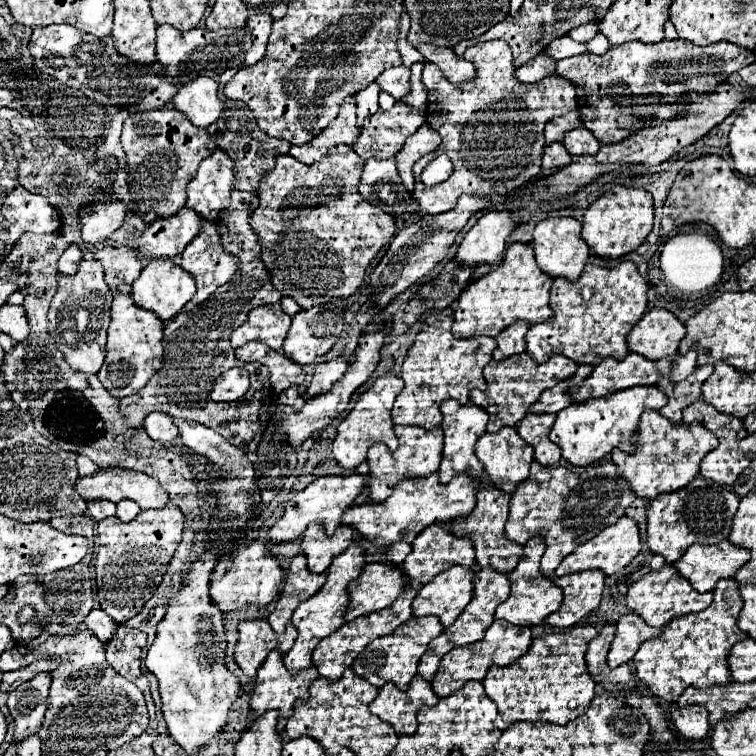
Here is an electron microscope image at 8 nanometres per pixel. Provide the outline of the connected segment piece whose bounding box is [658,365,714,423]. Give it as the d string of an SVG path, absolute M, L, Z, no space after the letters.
M702 365L702 367L696 367L696 371L690 377L686 377L684 381L678 381L678 383L666 381L664 385L660 381L658 387L666 389L664 393L668 397L668 403L660 409L660 415L670 419L672 423L680 423L682 409L700 399L700 387L712 375L712 369L714 369L714 365Z

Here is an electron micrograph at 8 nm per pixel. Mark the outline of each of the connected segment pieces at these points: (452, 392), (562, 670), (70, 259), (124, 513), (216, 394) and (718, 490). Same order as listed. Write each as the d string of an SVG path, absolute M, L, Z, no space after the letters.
M428 319L424 321L416 341L408 349L408 355L402 363L402 381L404 391L396 397L392 407L392 421L396 425L420 425L424 429L438 427L442 423L440 403L444 399L456 399L462 405L470 401L470 389L486 389L482 377L484 365L492 359L496 339L492 337L470 337L456 339L450 331L452 319Z
M590 625L588 627L574 627L564 633L540 635L538 639L532 641L528 653L522 655L520 663L512 663L506 667L498 667L498 665L490 667L488 675L482 683L484 683L486 695L498 705L498 719L494 721L496 727L502 731L514 721L548 721L548 723L564 725L564 723L576 719L578 715L582 715L588 709L592 697L596 695L596 683L590 677L588 667L586 667L586 659L584 659L588 643L596 635L598 635L598 631Z
M72 243L64 253L62 257L58 259L58 271L64 273L64 275L74 275L76 269L78 269L78 261L82 259L82 251L76 243Z
M118 501L116 503L116 509L118 509L116 517L120 521L132 521L140 513L140 507L134 501Z
M230 369L224 375L220 375L212 387L212 399L214 401L238 401L248 391L248 373L244 369Z
M696 475L694 481L690 481L690 485L686 485L686 489L678 489L678 493L662 493L662 497L656 497L654 501L650 501L648 511L646 511L646 517L648 517L648 531L646 533L648 533L650 551L656 555L662 555L666 559L666 563L674 563L694 543L714 545L714 543L726 539L730 533L732 517L738 509L738 503L740 501L730 487L722 489L722 485L714 485L714 481L706 481L700 475Z

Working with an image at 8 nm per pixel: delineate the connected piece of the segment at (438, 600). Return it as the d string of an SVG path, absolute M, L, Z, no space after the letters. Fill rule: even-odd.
M462 565L450 567L438 573L434 581L426 583L418 591L412 603L412 611L416 617L436 615L444 627L450 627L472 601L472 587L474 587L472 569L466 569Z

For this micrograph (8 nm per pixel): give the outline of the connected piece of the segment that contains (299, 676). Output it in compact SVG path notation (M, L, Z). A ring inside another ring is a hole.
M272 649L270 655L266 657L266 661L262 663L262 667L258 669L258 675L256 675L256 681L254 681L254 691L252 691L252 699L250 699L250 709L254 711L254 715L262 715L264 711L268 709L278 709L280 711L280 721L278 721L278 731L284 731L286 727L286 721L292 711L294 711L294 701L296 699L302 699L306 701L308 697L308 687L312 685L312 681L318 677L318 669L316 665L312 667L306 667L302 671L298 671L296 675L288 673L284 669L284 661L282 661L282 653L280 649Z

